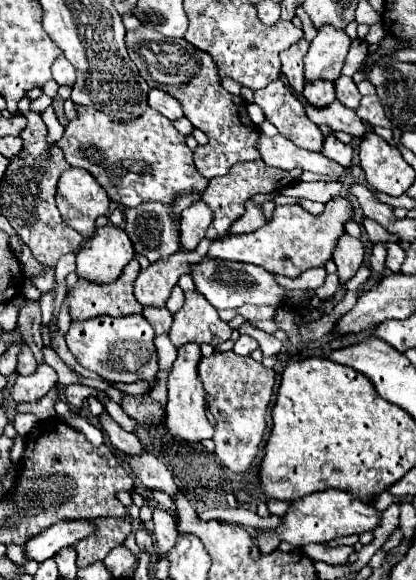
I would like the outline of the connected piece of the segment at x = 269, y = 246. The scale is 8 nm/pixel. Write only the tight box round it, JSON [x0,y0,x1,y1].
[208,196,354,278]

